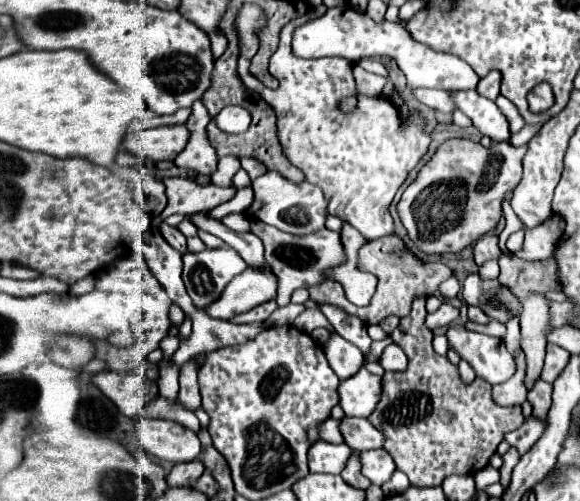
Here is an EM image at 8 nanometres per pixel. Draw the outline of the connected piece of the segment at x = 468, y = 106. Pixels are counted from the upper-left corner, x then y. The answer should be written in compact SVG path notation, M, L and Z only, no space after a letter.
M454 91L453 101L459 111L463 111L473 125L493 141L507 141L511 137L507 117L499 113L495 101L479 95L477 91Z

